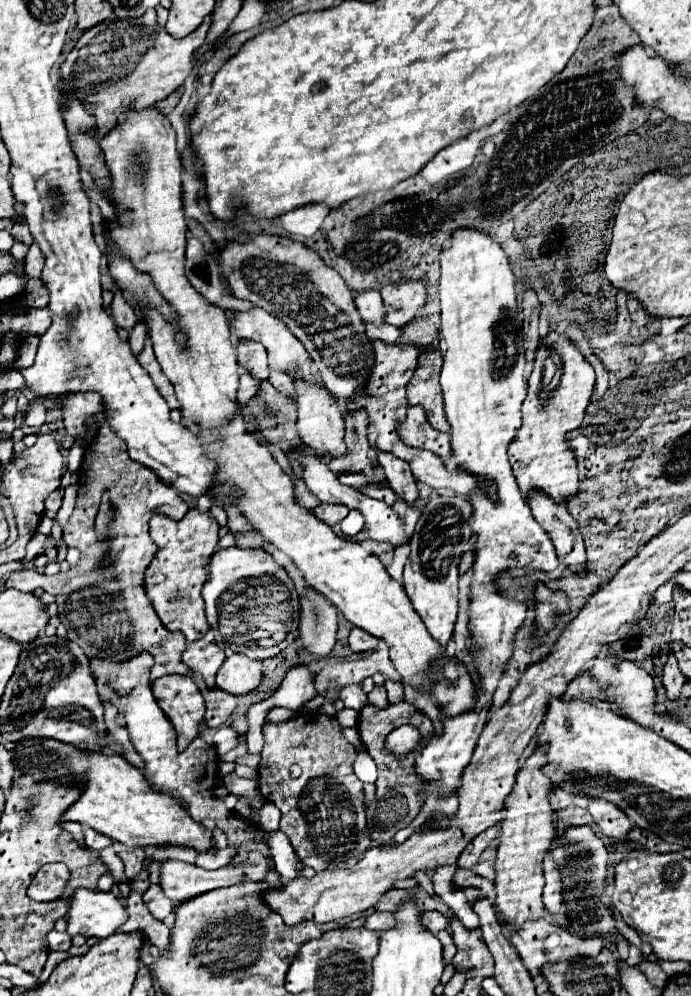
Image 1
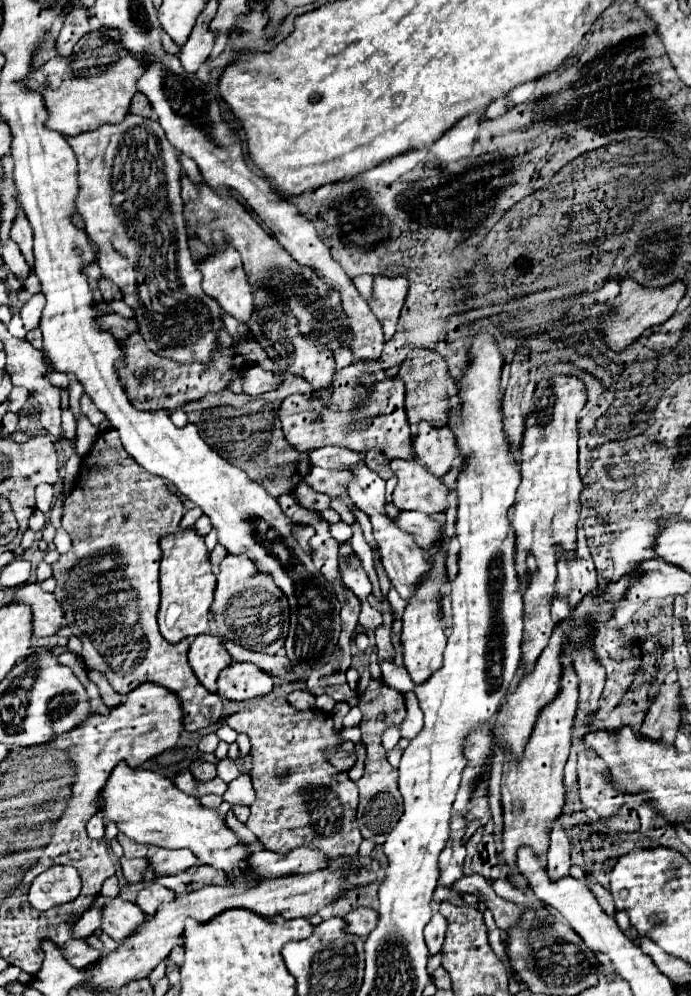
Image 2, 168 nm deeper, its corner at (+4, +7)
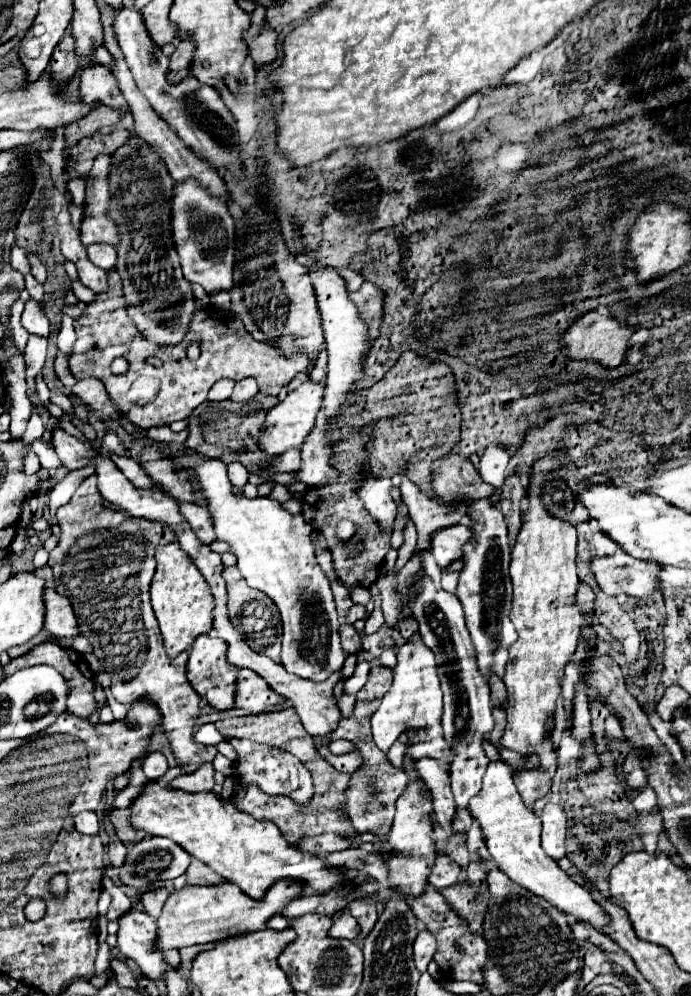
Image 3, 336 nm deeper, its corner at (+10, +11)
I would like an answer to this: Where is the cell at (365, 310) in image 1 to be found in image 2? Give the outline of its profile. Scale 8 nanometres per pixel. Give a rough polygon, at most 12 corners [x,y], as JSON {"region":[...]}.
{"region":[[357,276],[355,288],[365,300],[373,292],[373,276]]}

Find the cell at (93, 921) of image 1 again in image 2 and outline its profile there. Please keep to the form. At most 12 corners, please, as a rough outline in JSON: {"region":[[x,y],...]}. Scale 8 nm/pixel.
{"region":[[113,898],[103,908],[101,928],[121,944],[145,922],[131,902]]}

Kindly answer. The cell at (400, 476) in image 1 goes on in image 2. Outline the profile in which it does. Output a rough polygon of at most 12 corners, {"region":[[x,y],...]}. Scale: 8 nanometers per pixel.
{"region":[[395,458],[399,510],[447,512],[451,490],[421,464]]}

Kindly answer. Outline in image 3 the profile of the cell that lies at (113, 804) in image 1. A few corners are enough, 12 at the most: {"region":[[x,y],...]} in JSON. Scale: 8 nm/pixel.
{"region":[[151,780],[131,826],[183,846],[259,900],[341,874],[213,792]]}

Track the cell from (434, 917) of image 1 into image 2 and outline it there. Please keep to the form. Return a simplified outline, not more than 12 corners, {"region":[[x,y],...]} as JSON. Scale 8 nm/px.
{"region":[[435,912],[425,926],[429,956],[441,950],[447,930],[445,918]]}

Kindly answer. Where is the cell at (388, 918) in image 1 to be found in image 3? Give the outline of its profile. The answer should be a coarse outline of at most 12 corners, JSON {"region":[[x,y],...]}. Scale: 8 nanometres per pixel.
{"region":[[349,910],[331,926],[329,936],[355,938],[361,932],[359,922]]}

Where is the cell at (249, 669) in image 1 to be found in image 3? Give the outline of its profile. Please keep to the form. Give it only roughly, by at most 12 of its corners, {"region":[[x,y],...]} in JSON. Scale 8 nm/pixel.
{"region":[[241,668],[235,706],[249,714],[281,704],[257,672]]}

